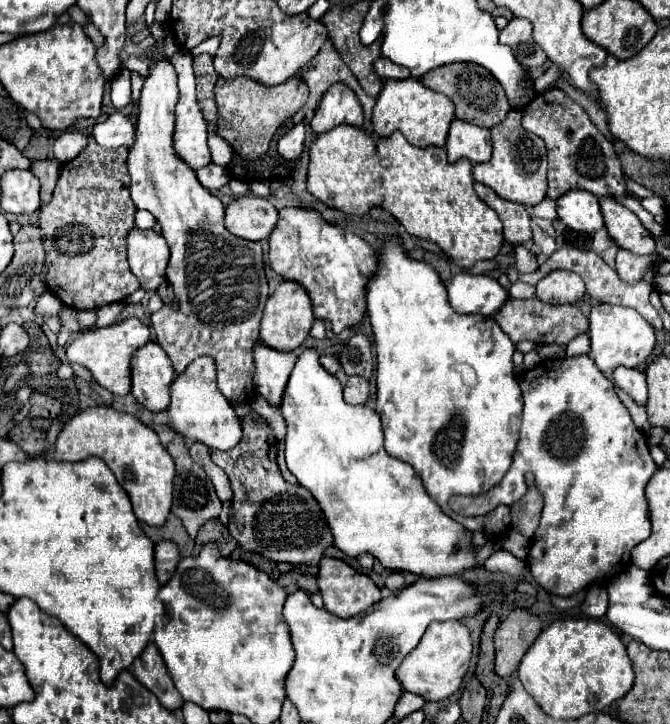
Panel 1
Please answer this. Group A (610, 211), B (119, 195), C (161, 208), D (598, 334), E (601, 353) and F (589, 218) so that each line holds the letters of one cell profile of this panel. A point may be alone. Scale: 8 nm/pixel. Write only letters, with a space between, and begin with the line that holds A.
A
B
C
D E
F

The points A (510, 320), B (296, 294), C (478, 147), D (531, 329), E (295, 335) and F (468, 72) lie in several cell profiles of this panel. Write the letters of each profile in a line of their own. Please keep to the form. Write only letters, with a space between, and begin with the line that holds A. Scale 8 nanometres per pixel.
A D
B E
C
F

